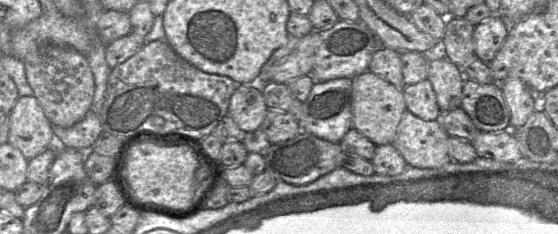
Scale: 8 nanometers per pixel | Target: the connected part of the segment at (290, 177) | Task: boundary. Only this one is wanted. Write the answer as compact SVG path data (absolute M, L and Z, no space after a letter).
M300 132L292 139L271 144L264 158L265 169L271 170L277 181L303 185L342 166L346 153L339 143L321 139L307 132Z

